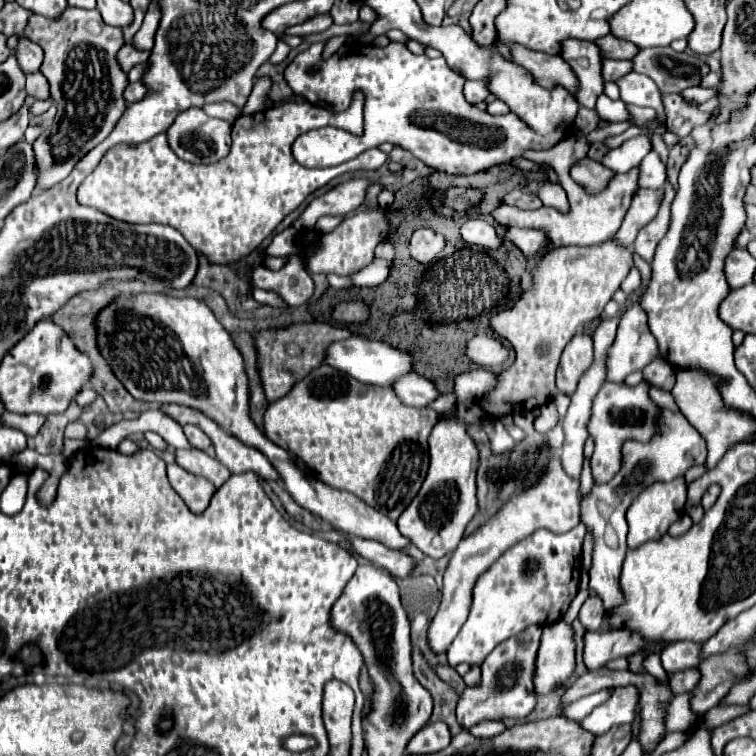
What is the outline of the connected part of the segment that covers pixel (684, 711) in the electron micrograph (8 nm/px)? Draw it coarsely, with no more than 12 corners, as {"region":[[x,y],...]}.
{"region":[[692,692],[676,694],[668,708],[668,732],[698,724],[690,708]]}

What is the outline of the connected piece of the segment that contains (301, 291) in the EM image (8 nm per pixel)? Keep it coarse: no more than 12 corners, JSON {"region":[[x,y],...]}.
{"region":[[297,255],[279,271],[262,265],[254,288],[278,294],[290,306],[310,302],[314,280]]}

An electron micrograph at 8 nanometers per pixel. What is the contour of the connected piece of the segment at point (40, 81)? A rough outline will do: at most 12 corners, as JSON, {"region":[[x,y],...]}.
{"region":[[41,73],[26,75],[26,91],[35,100],[50,97]]}

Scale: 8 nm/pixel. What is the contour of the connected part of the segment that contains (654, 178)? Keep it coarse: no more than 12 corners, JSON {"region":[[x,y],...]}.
{"region":[[651,150],[640,164],[638,190],[663,188],[665,165]]}

